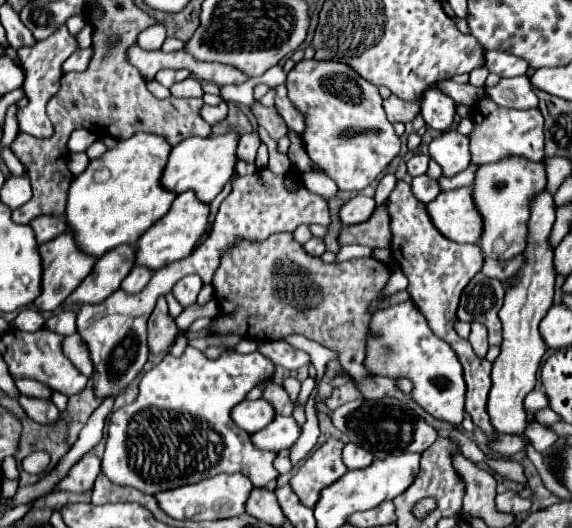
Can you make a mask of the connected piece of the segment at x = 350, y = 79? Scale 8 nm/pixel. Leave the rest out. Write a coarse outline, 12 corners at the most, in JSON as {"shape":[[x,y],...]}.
{"shape":[[341,62],[287,74],[309,158],[363,190],[399,154],[375,84]]}

